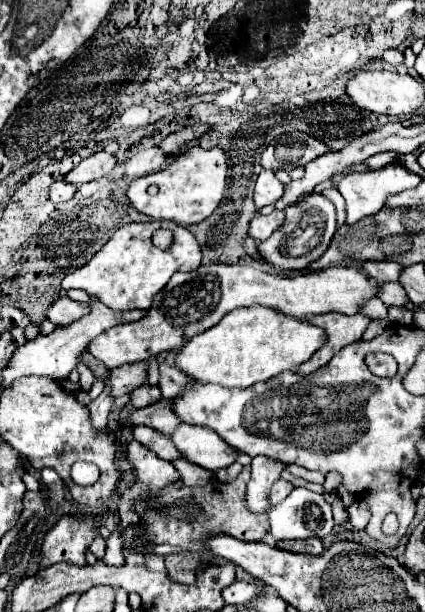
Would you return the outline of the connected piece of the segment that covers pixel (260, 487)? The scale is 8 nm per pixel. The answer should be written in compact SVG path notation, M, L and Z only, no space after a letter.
M253 458L251 462L251 480L247 484L247 508L253 514L269 514L269 490L275 480L279 480L279 474L285 470L283 462L277 462L273 458Z

